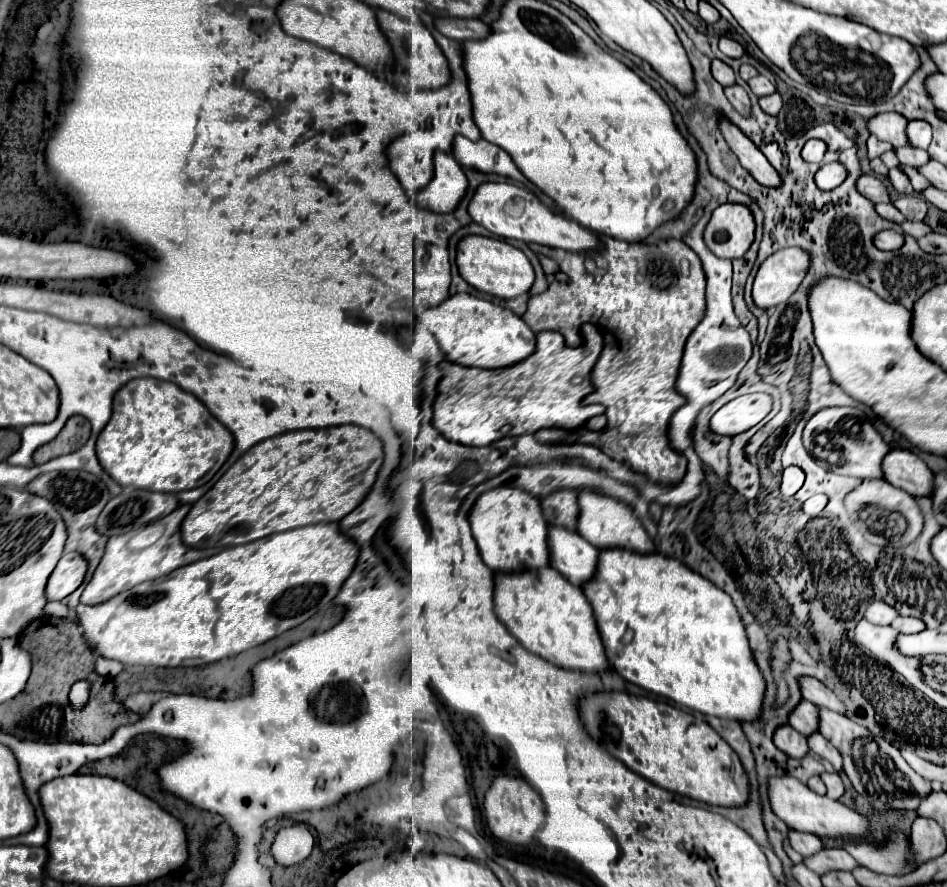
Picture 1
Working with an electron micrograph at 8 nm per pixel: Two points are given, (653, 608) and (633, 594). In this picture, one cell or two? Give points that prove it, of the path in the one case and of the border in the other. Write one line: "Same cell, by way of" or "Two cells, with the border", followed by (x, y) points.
Same cell, by way of (645, 591)

